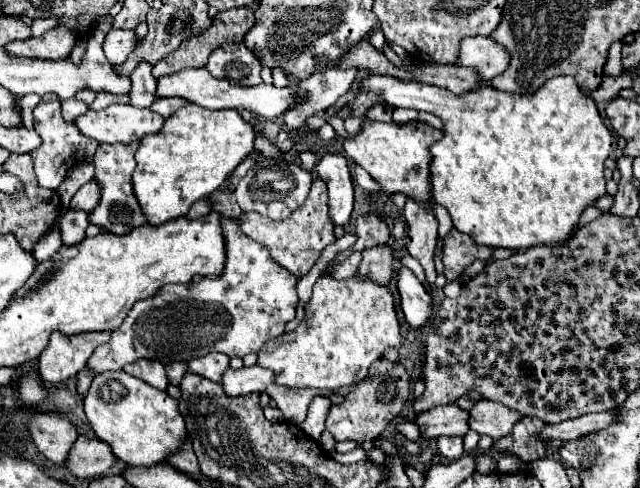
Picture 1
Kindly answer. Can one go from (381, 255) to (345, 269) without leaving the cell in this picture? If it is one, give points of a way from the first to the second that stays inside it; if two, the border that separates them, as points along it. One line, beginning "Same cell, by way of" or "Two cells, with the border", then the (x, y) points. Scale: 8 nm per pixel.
Two cells, with the border (354, 276), (356, 270), (359, 268), (360, 262), (362, 261), (362, 253)

